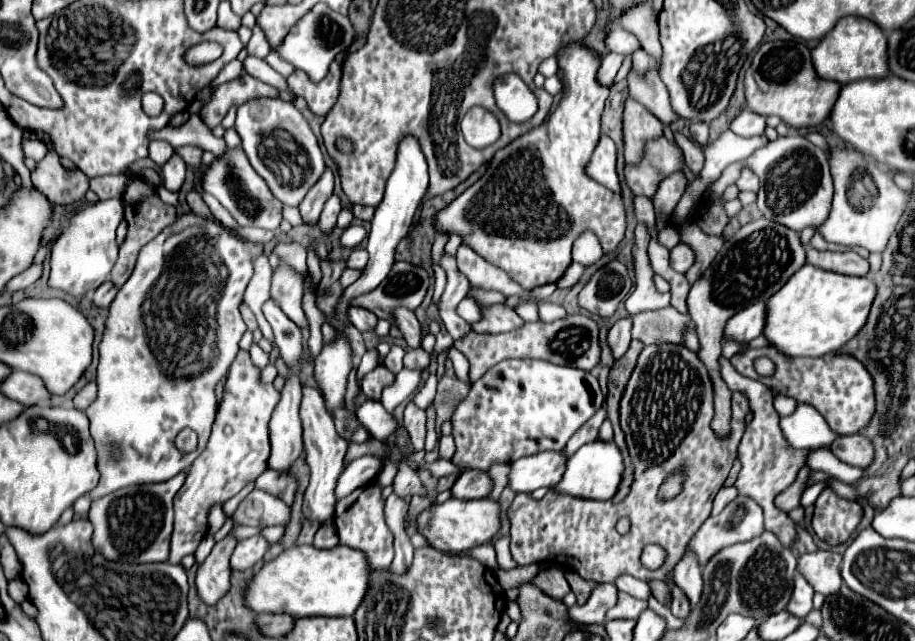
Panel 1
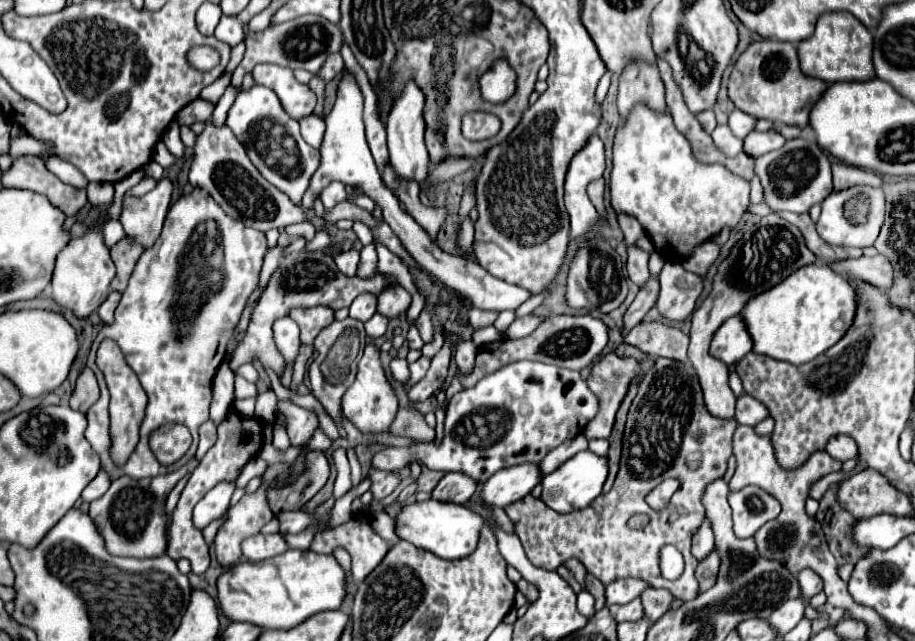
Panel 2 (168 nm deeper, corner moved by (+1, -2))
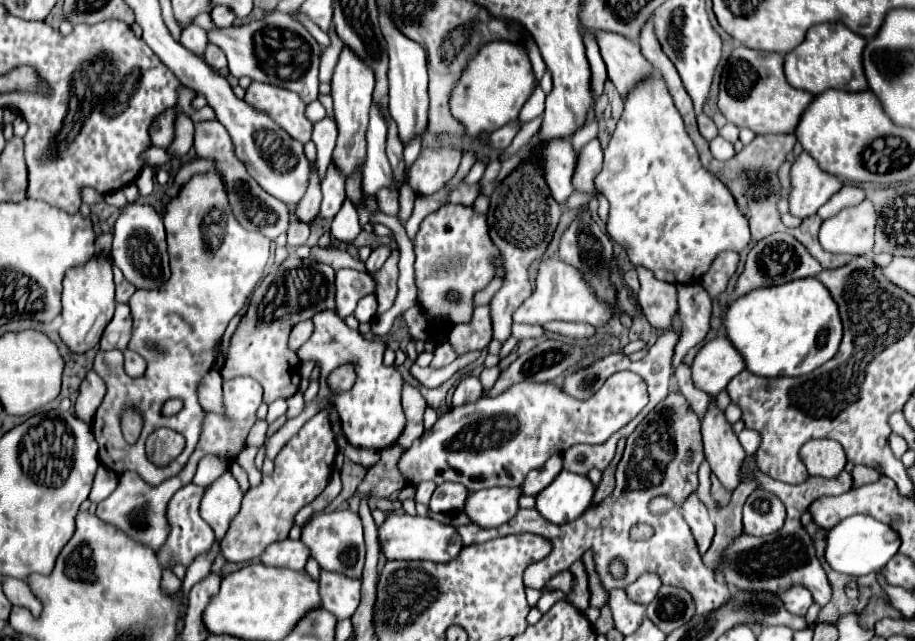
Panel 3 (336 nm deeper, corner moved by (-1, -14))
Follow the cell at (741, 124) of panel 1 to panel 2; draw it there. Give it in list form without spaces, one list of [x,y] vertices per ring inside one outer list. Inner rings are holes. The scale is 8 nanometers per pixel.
[[[734,109],[730,119],[728,119],[728,127],[738,139],[744,139],[754,129],[754,123],[756,123],[754,117],[750,117],[750,115],[746,115],[744,111],[738,111],[738,109]]]

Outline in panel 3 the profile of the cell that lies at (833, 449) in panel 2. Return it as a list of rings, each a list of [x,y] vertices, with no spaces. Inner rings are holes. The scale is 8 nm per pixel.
[[[830,439],[808,441],[802,447],[800,457],[804,459],[810,475],[818,475],[818,477],[826,477],[826,479],[840,475],[840,471],[846,467],[844,449],[840,447],[840,443],[830,441]]]

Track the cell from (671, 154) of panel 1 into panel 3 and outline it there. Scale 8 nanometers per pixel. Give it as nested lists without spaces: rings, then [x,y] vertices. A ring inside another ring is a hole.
[[[658,73],[626,97],[620,123],[604,149],[604,167],[596,177],[596,191],[610,201],[608,235],[628,251],[632,265],[642,265],[658,279],[674,285],[698,281],[720,251],[742,251],[750,241],[746,217],[726,183],[702,167],[698,151],[684,129],[684,121]]]

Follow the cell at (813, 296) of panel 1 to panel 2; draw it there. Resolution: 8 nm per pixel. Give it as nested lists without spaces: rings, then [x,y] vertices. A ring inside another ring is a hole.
[[[812,263],[812,265],[800,267],[798,271],[794,271],[790,277],[786,277],[776,287],[750,297],[740,315],[752,337],[754,353],[760,353],[760,355],[766,355],[766,357],[772,357],[778,361],[802,365],[802,363],[812,361],[826,349],[830,349],[834,343],[838,343],[842,339],[842,335],[848,331],[848,327],[852,325],[854,313],[856,313],[856,295],[854,295],[854,287],[850,287],[848,279],[834,273],[828,265]]]

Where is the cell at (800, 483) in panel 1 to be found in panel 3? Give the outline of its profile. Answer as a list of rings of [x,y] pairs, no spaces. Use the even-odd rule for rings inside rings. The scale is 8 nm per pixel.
[[[858,465],[858,467],[854,467],[856,469],[856,475],[852,475],[852,479],[854,479],[854,489],[856,487],[862,487],[864,483],[872,483],[872,481],[876,481],[878,477],[880,477],[880,473],[878,471],[874,471],[874,469],[870,469],[870,467],[864,467],[864,465]]]

